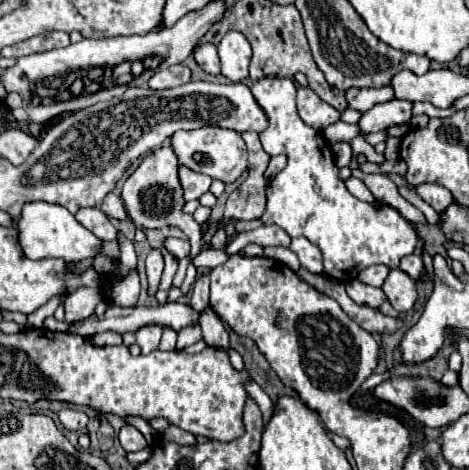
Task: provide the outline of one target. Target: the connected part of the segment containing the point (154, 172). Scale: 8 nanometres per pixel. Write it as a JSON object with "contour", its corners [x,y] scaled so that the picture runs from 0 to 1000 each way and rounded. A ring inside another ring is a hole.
{"contour":[[[339,313],[326,326],[309,330],[301,351],[262,389],[262,415],[258,419],[271,436],[271,453],[275,453],[279,470],[292,483],[309,487],[309,483],[377,479],[399,500],[399,509],[424,526],[433,487],[407,457],[390,457],[390,449],[386,449],[390,419],[386,419],[386,394],[377,381],[377,334],[373,334],[365,313]]]}

